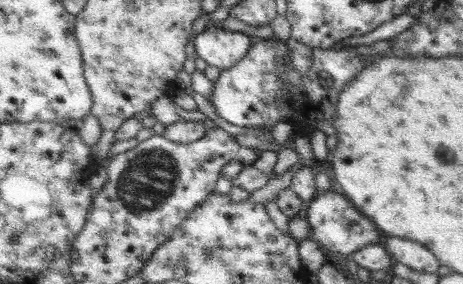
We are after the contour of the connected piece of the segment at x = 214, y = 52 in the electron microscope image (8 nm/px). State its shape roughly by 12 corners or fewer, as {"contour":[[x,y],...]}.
{"contour":[[213,26],[193,39],[220,73],[252,48],[248,34]]}

